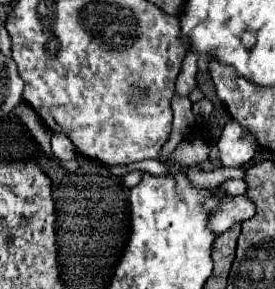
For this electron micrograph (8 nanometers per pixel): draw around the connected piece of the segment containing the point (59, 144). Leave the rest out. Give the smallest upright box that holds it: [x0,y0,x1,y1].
[51,133,75,159]

